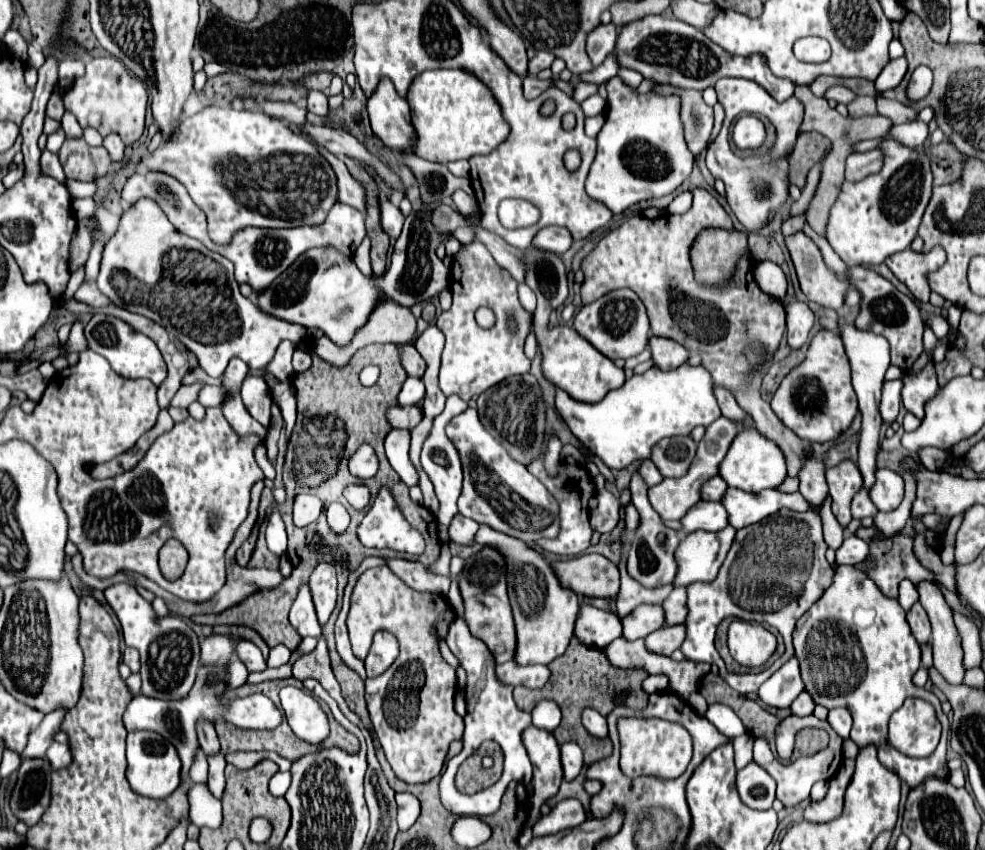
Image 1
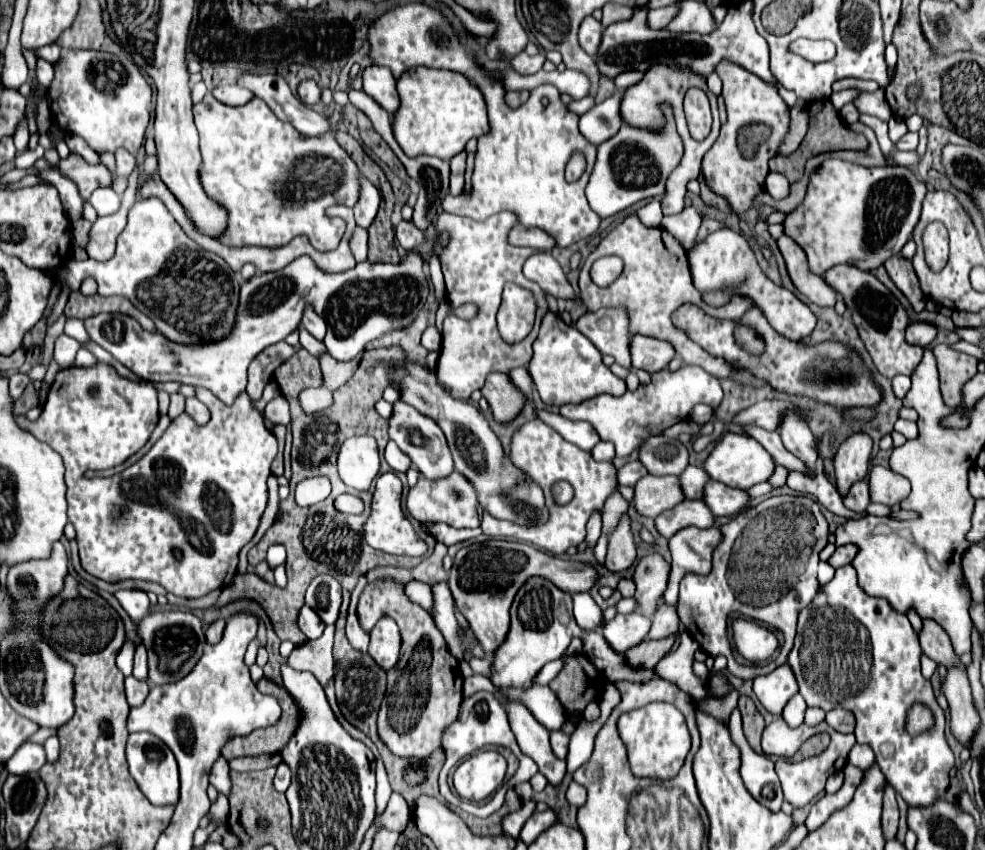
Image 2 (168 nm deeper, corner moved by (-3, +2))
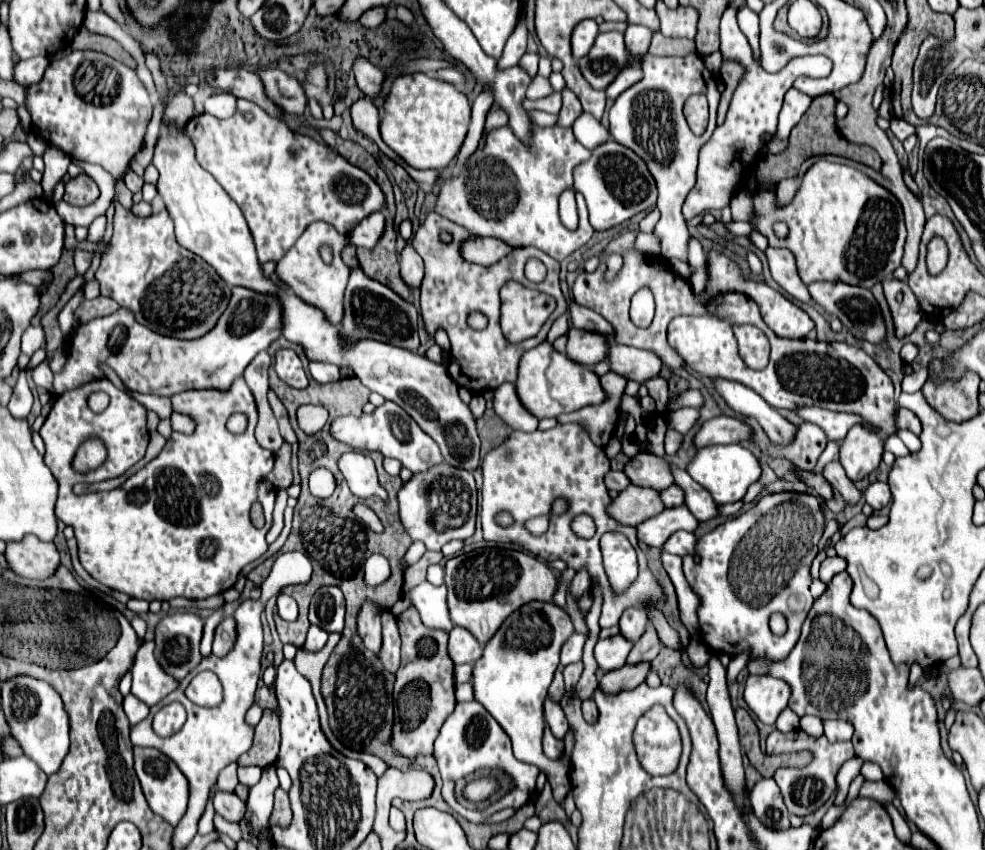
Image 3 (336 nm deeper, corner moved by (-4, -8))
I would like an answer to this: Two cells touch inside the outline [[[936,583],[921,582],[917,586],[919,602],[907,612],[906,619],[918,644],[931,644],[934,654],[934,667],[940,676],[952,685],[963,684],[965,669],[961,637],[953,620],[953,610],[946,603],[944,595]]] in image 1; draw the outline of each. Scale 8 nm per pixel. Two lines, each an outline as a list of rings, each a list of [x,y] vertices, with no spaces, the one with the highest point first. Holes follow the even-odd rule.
[[[921,582],[917,586],[919,594],[919,604],[926,610],[928,618],[932,627],[932,641],[931,648],[934,654],[934,667],[936,667],[940,676],[952,685],[963,684],[965,669],[963,661],[963,647],[961,646],[961,637],[956,629],[956,625],[953,620],[953,610],[946,603],[944,595],[936,583]]]
[[[916,602],[907,612],[906,619],[918,644],[931,644],[933,634],[931,622],[926,610],[919,602]]]

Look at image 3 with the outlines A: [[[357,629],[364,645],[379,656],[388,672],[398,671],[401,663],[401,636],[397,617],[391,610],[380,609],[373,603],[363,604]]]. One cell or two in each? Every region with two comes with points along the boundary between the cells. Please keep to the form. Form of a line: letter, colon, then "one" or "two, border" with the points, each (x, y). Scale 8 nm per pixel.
A: two, border (382, 610), (380, 613), (382, 642), (378, 654)

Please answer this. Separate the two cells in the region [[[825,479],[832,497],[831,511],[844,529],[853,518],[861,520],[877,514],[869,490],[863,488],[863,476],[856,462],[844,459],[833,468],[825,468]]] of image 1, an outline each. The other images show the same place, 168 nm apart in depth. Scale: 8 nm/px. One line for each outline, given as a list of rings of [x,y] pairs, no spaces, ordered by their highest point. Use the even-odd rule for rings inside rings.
[[[844,459],[833,468],[825,468],[825,479],[832,497],[831,511],[845,529],[852,520],[851,503],[856,492],[863,487],[863,476],[856,462]]]
[[[860,488],[853,497],[851,503],[851,516],[852,519],[861,520],[867,516],[873,517],[877,514],[878,509],[870,499],[870,493],[867,488]]]

